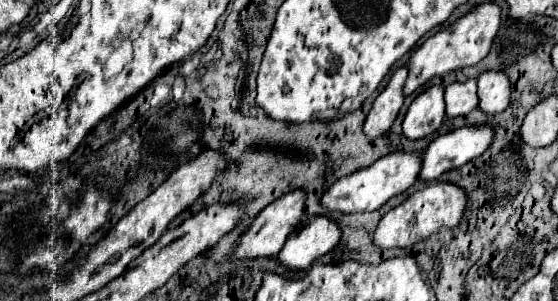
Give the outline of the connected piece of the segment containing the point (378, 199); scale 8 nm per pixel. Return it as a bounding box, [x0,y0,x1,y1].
[322,150,424,216]

